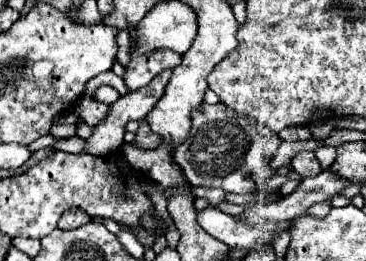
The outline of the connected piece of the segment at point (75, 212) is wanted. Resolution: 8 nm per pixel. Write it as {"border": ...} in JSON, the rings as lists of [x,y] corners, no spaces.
{"border":[[[71,208],[71,210],[67,210],[67,212],[61,216],[59,228],[63,228],[63,230],[77,228],[77,226],[81,226],[81,224],[87,224],[89,220],[91,220],[91,216],[89,216],[87,212],[83,212],[81,208]]]}

